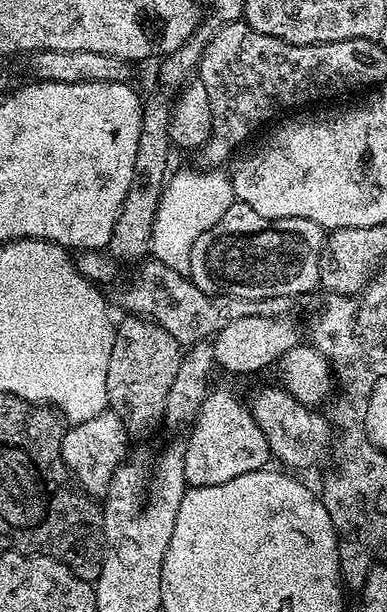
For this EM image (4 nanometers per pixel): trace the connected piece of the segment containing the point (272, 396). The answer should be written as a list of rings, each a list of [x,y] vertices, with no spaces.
[[[283,387],[276,388],[257,389],[253,393],[253,398],[248,398],[247,401],[255,423],[259,423],[267,439],[270,454],[276,460],[278,457],[286,470],[296,466],[321,465],[323,458],[331,449],[330,422],[326,418],[325,422],[310,406],[296,401]]]

